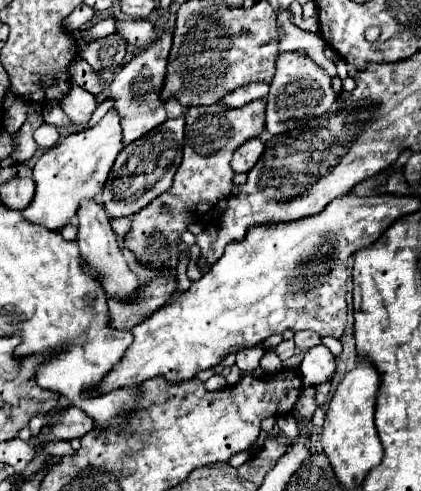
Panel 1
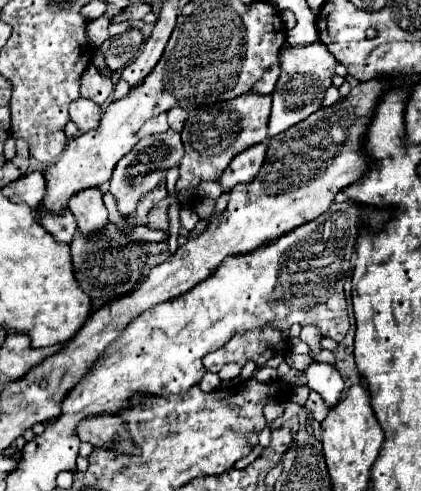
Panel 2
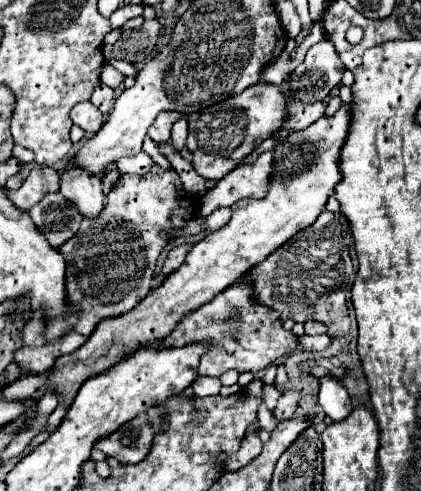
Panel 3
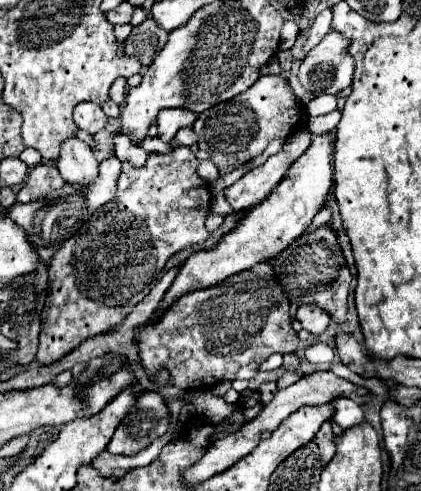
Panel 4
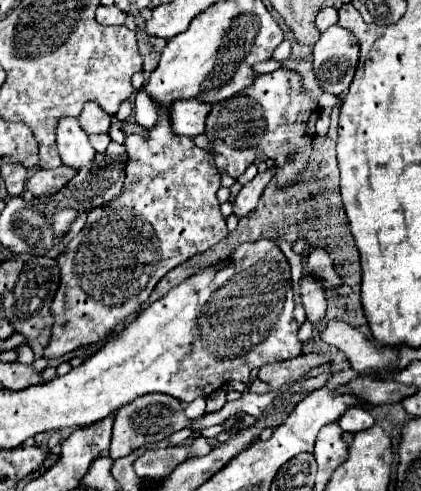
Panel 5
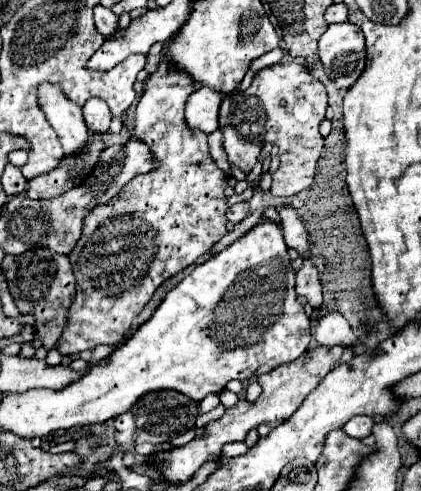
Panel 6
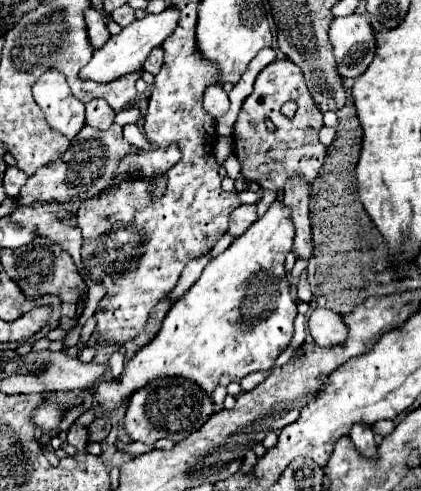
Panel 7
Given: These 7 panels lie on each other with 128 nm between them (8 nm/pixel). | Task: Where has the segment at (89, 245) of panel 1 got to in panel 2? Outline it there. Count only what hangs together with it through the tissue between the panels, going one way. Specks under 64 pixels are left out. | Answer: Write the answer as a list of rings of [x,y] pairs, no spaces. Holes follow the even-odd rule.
[[[86,188],[84,192],[78,192],[68,202],[68,208],[78,220],[78,230],[82,234],[90,234],[94,230],[100,230],[108,222],[108,210],[102,202],[100,188]]]

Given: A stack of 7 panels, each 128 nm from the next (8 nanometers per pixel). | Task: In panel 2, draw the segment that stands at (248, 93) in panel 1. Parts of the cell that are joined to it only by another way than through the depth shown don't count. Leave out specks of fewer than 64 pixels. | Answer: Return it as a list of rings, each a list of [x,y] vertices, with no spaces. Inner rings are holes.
[[[274,64],[268,72],[264,72],[264,76],[254,84],[252,90],[260,92],[260,94],[272,94],[278,78],[280,78],[280,64]]]

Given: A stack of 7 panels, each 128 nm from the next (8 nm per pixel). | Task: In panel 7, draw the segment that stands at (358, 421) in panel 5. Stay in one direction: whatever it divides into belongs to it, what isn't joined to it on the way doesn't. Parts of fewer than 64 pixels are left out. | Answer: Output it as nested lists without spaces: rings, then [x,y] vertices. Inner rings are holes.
[[[356,424],[350,432],[350,440],[354,442],[354,446],[358,448],[360,454],[364,454],[364,458],[368,460],[376,460],[376,448],[378,444],[374,442],[374,432],[370,426],[366,424]]]

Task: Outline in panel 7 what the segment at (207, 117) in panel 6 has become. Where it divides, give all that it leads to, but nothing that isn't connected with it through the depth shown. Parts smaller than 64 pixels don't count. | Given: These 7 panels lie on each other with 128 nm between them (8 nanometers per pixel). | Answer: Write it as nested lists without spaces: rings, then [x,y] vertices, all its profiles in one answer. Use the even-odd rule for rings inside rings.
[[[220,84],[208,86],[204,92],[204,110],[214,118],[222,118],[228,112],[230,104],[228,104],[228,94],[222,90]]]

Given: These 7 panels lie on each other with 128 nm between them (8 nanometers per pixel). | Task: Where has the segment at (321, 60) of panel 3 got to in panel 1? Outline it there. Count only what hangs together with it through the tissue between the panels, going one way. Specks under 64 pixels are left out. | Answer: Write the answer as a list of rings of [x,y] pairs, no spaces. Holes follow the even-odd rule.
[[[282,52],[276,60],[276,76],[270,82],[270,94],[266,96],[266,130],[270,134],[282,134],[292,128],[302,126],[304,122],[322,116],[336,100],[330,76],[314,60],[298,52]]]

